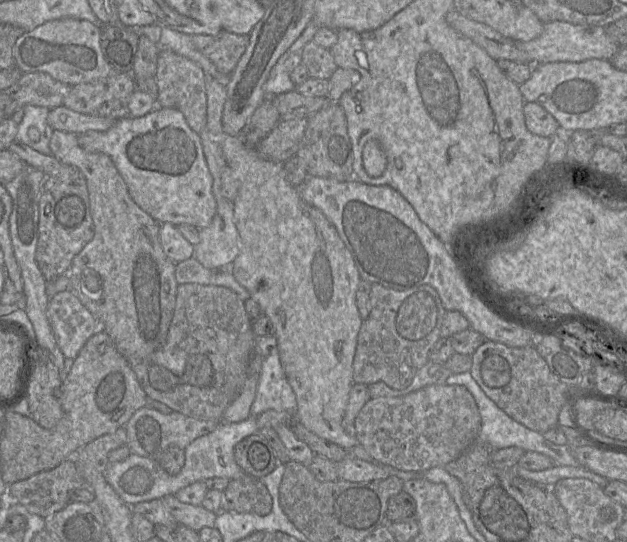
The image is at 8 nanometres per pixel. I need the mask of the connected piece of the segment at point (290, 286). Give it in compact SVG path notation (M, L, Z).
M205 74L205 88L207 95L207 119L206 128L212 139L218 143L226 161L230 167L235 179L239 182L238 194L233 201L234 223L240 238L240 250L237 257L231 264L230 271L236 281L243 286L261 308L263 315L271 321L275 329L275 338L277 340L277 349L279 352L280 363L288 383L296 396L295 417L311 432L317 436L337 444L345 450L351 450L359 445L355 436L349 435L342 426L342 420L345 415L349 400L349 394L354 384L353 382L353 359L356 352L357 338L363 319L361 318L356 305L356 291L361 280L355 262L351 253L339 237L336 229L331 222L318 209L306 204L300 197L299 191L292 186L285 178L284 166L281 163L273 162L263 158L257 148L251 148L245 145L241 136L231 136L224 132L222 127L222 113L227 98L226 85L209 74Z

